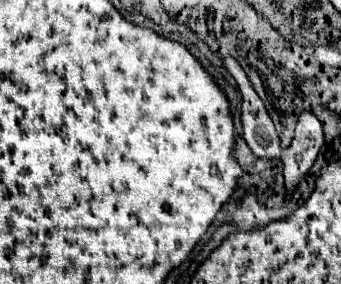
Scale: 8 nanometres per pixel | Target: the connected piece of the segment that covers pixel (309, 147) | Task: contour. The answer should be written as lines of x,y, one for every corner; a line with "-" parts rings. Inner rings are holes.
302,113
296,125
294,141
288,149
282,149
282,163
284,163
284,179
288,193
294,191
298,181
308,173
320,147
324,145
322,125
312,113

